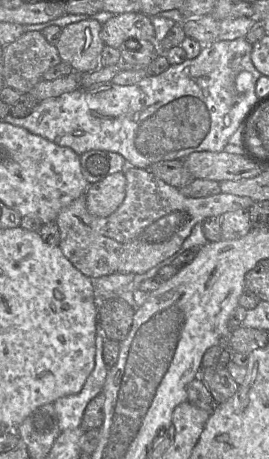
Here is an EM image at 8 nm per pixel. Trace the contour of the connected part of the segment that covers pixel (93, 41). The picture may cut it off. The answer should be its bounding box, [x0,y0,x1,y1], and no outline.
[56,19,104,74]

